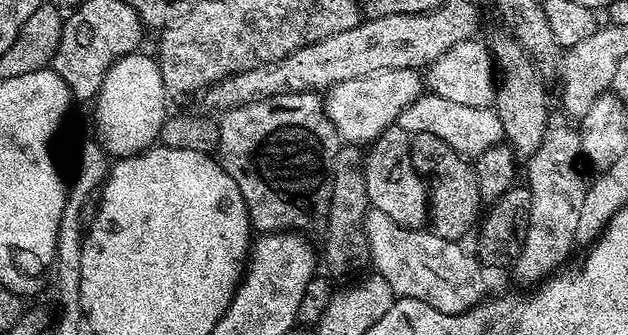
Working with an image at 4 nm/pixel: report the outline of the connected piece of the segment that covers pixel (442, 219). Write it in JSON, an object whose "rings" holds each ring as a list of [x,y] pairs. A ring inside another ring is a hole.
{"rings":[[[432,136],[432,156],[416,168],[421,174],[436,176],[436,201],[430,205],[431,231],[447,240],[463,241],[463,236],[477,227],[482,216],[482,201],[473,161],[446,146],[442,138]]]}

